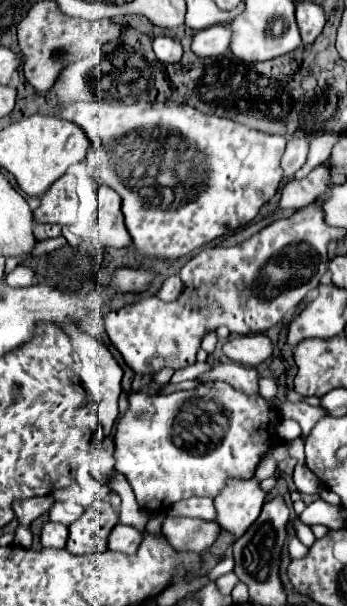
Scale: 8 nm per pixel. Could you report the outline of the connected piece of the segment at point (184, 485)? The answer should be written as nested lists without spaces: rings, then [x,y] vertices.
[[[204,382],[192,390],[150,396],[134,392],[130,406],[116,426],[116,470],[130,482],[136,502],[146,512],[166,512],[174,502],[192,496],[214,498],[228,478],[252,478],[258,462],[268,448],[280,440],[276,428],[280,424],[280,398],[262,398],[260,394],[244,394],[228,382]]]

